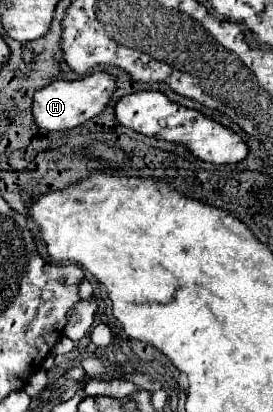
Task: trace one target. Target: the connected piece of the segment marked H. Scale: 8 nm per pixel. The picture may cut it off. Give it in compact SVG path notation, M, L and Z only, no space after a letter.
M105 71L91 73L77 81L53 81L35 93L31 111L33 111L37 125L47 131L73 129L73 127L97 117L107 107L107 103L111 101L115 91L117 91L117 79Z

